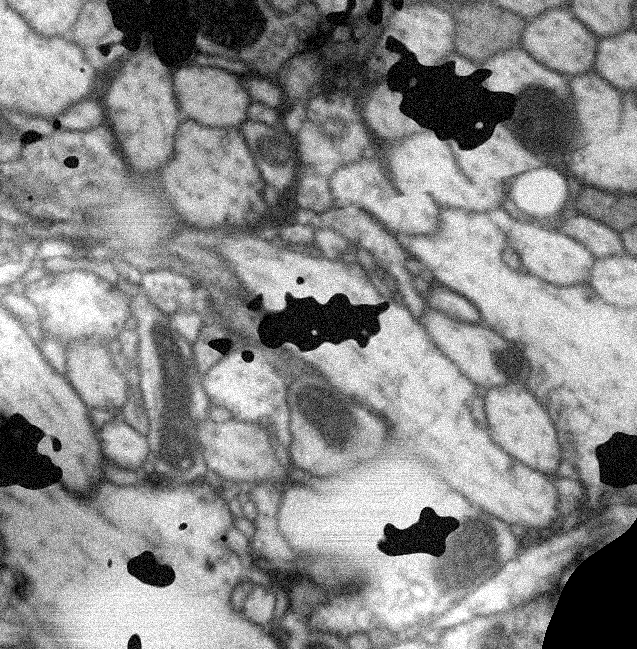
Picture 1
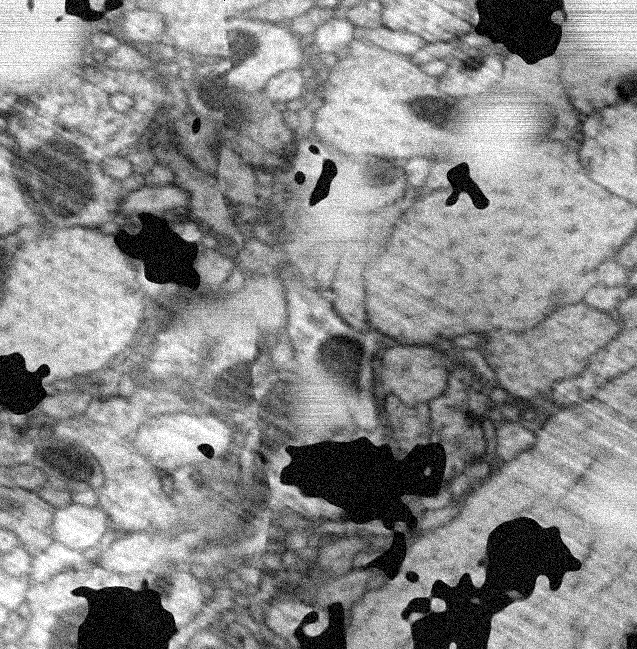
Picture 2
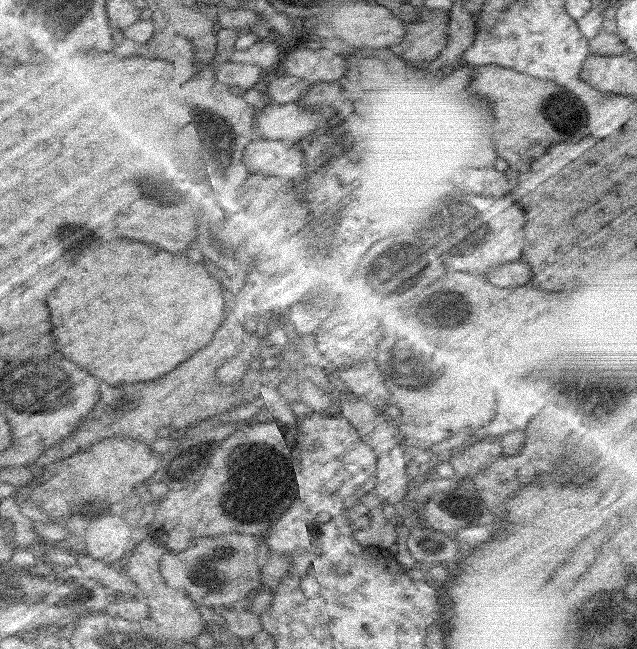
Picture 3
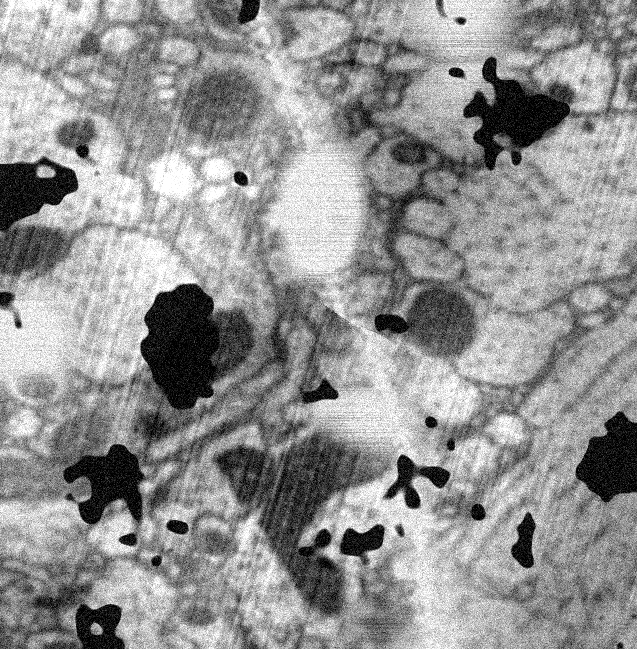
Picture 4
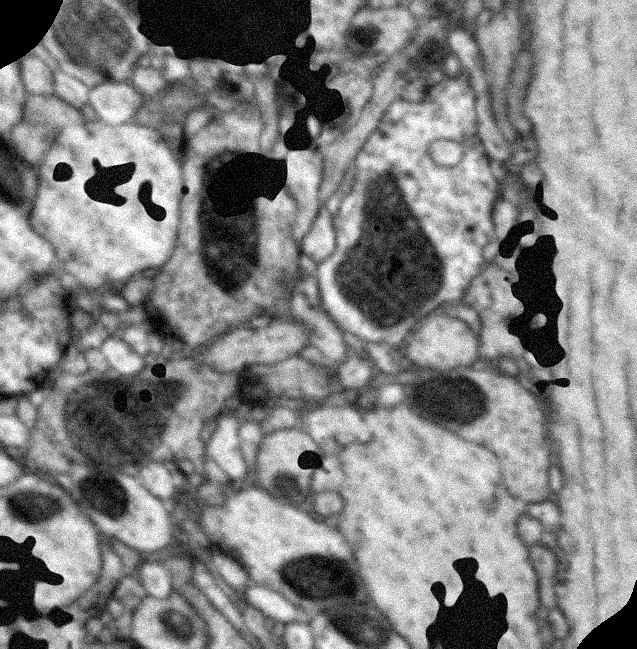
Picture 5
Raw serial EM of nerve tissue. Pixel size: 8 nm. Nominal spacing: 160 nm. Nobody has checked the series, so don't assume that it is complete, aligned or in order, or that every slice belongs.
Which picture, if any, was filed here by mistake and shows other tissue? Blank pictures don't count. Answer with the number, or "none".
1

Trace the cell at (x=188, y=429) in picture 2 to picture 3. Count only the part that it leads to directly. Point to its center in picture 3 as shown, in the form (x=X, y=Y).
(x=253, y=477)

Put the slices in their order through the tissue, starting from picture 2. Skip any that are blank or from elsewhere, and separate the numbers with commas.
2, 5, 4, 3

